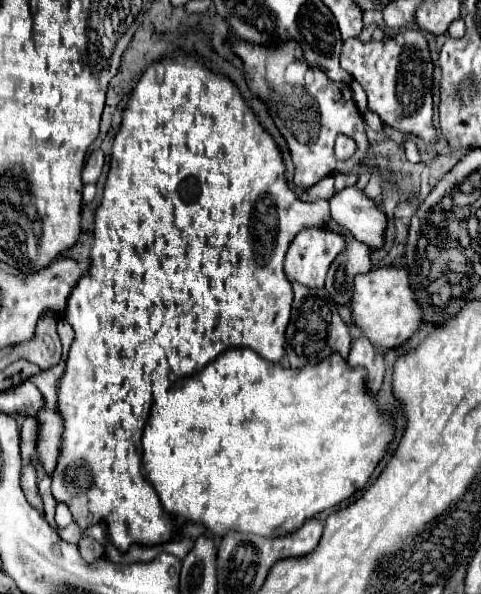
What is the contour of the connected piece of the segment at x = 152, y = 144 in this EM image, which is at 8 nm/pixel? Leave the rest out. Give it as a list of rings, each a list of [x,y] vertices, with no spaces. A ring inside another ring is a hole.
[[[183,55],[181,59],[173,59],[167,65],[161,61],[147,67],[127,103],[127,109],[123,113],[123,123],[119,133],[113,141],[113,155],[111,155],[111,167],[103,191],[101,205],[95,213],[95,243],[91,249],[91,267],[89,271],[79,279],[79,283],[73,287],[65,319],[75,329],[75,341],[71,345],[71,351],[67,355],[67,367],[65,375],[59,379],[59,391],[57,391],[57,411],[63,419],[63,433],[61,433],[61,451],[57,459],[57,467],[53,471],[53,497],[57,503],[65,503],[73,515],[73,521],[87,529],[95,523],[105,521],[107,525],[107,537],[109,541],[121,551],[127,553],[131,545],[161,545],[171,539],[175,539],[177,529],[173,525],[173,517],[161,509],[159,497],[153,489],[153,485],[145,479],[141,471],[141,435],[145,431],[147,417],[151,413],[151,407],[159,401],[163,401],[169,393],[169,389],[180,377],[193,375],[201,371],[209,361],[213,361],[223,351],[231,349],[237,343],[243,343],[243,347],[253,349],[263,359],[271,363],[279,363],[285,353],[285,327],[289,323],[291,315],[291,303],[293,303],[293,289],[283,273],[283,261],[289,243],[293,241],[295,233],[301,229],[325,225],[331,218],[329,207],[325,199],[303,203],[299,197],[289,189],[285,181],[285,165],[281,159],[281,151],[273,137],[259,125],[253,111],[243,101],[239,89],[223,75],[213,75],[201,61],[195,57]]]

